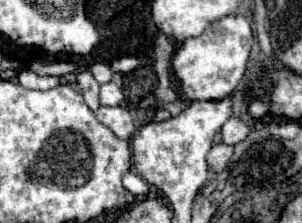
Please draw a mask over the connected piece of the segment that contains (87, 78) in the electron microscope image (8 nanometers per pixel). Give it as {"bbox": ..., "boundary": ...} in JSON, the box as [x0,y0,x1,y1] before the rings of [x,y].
{"bbox":[77,72,99,112],"boundary":[[[89,72],[77,74],[77,86],[85,98],[85,104],[95,112],[99,108],[99,84]]]}

